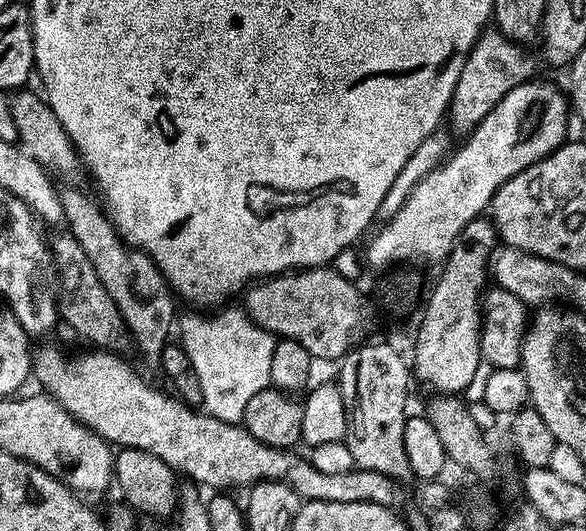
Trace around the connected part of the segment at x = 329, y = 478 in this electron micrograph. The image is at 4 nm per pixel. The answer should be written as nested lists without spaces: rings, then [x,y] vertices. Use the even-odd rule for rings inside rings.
[[[57,348],[36,349],[31,360],[31,372],[42,384],[44,391],[53,399],[58,400],[83,426],[87,426],[95,434],[104,438],[110,446],[122,448],[138,448],[147,450],[147,454],[155,454],[155,458],[163,458],[174,473],[183,472],[192,483],[204,486],[209,490],[233,490],[258,484],[260,480],[282,480],[297,491],[302,501],[318,500],[319,502],[371,502],[384,508],[393,508],[401,496],[402,485],[396,480],[387,478],[375,470],[363,470],[353,467],[347,474],[323,474],[315,470],[307,458],[301,460],[293,450],[272,448],[259,442],[241,424],[228,424],[219,418],[202,414],[181,400],[168,400],[157,388],[152,388],[127,361],[113,350],[88,350],[74,360],[68,360]]]

